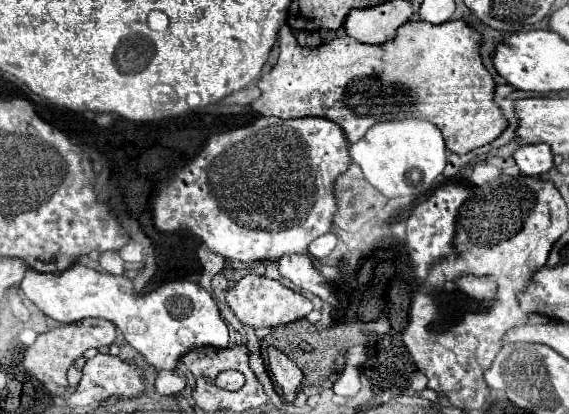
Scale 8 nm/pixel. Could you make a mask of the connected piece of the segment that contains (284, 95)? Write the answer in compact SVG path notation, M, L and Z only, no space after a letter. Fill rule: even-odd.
M419 18L403 24L393 40L387 44L363 44L351 36L337 36L319 48L303 48L297 44L291 28L285 24L279 28L279 44L283 44L277 64L259 78L261 98L251 106L261 116L277 118L303 118L323 116L337 122L349 142L357 142L377 122L419 118L433 122L443 138L445 146L453 154L467 154L479 146L485 146L499 138L507 128L507 118L501 114L495 100L495 80L487 72L481 60L481 34L463 20L447 20L443 24L423 22ZM375 78L375 86L359 86L359 80Z

